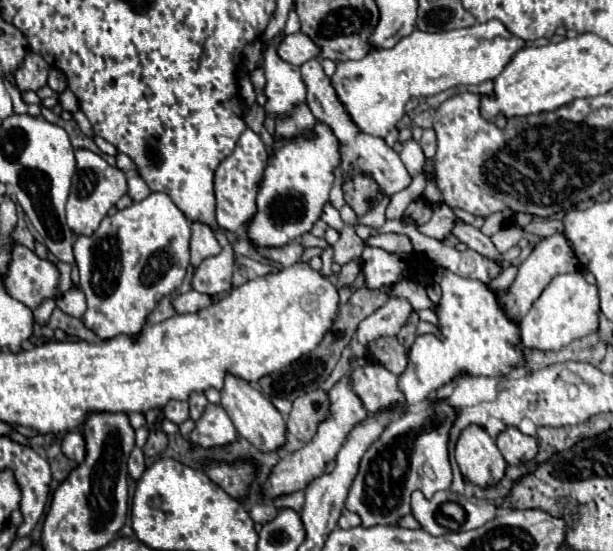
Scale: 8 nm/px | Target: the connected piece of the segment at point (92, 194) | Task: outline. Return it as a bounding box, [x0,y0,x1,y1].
[66,150,126,236]

